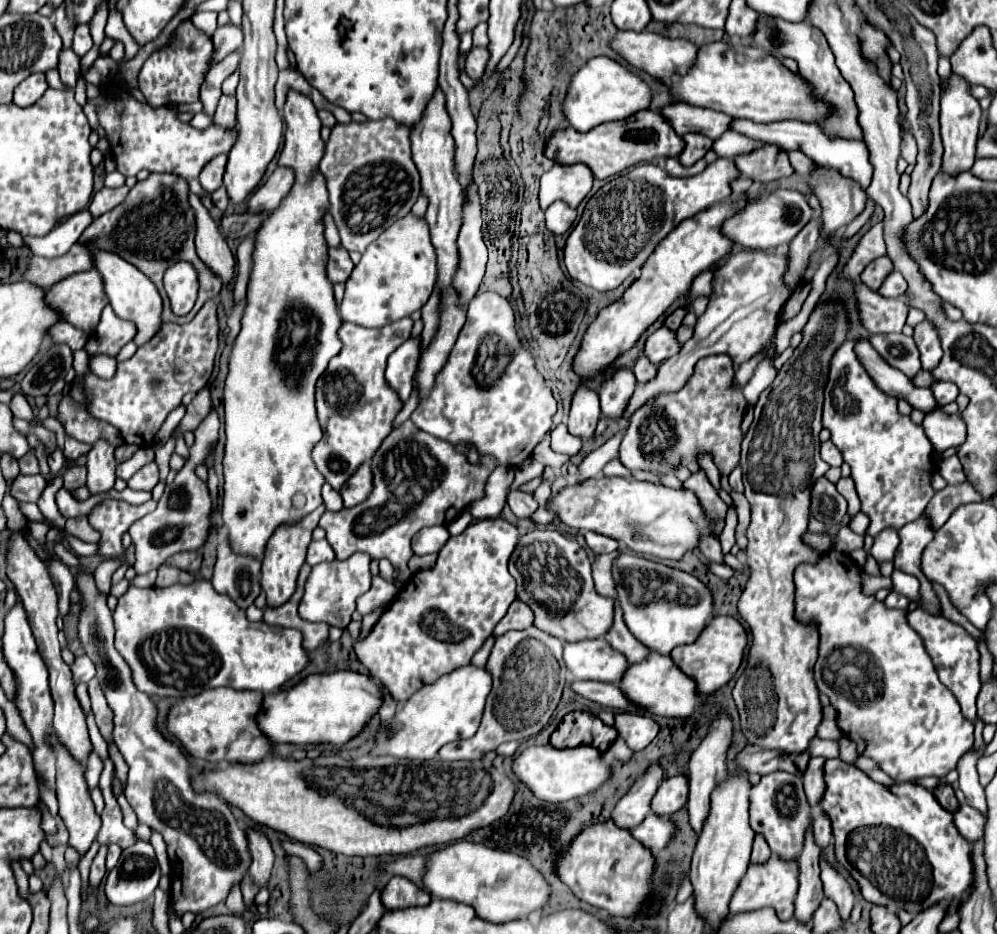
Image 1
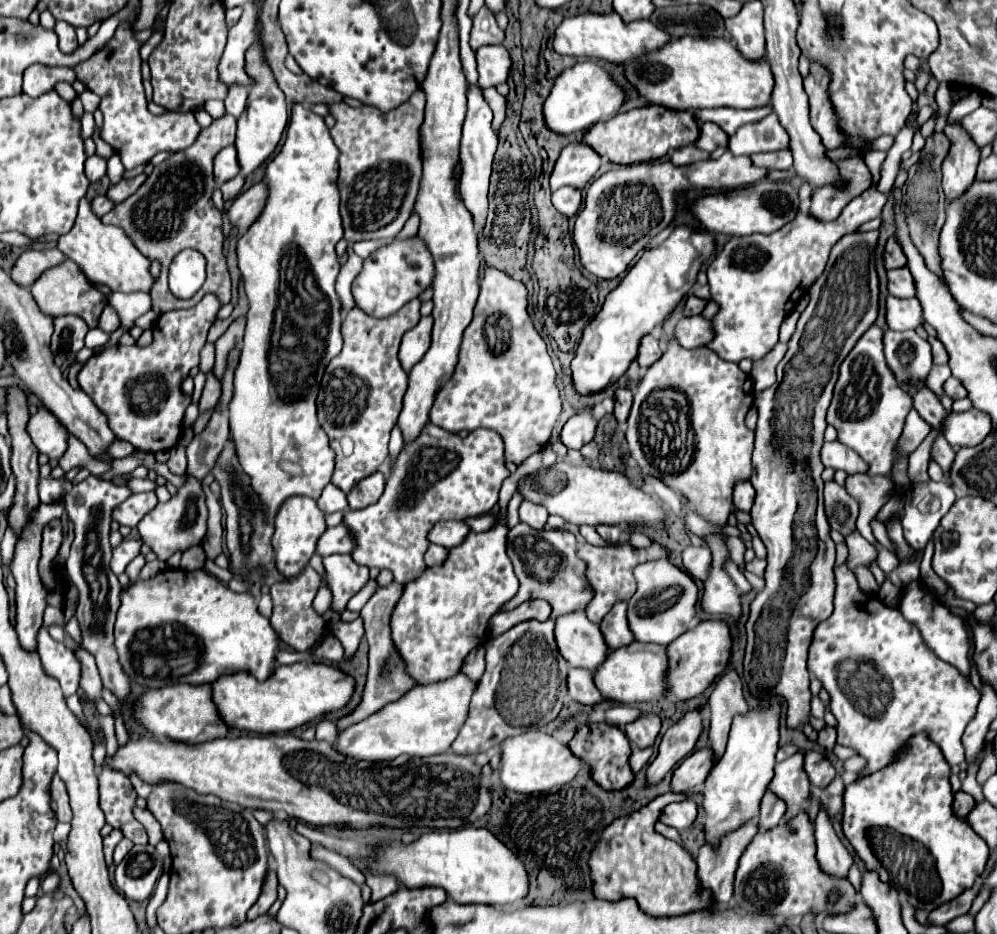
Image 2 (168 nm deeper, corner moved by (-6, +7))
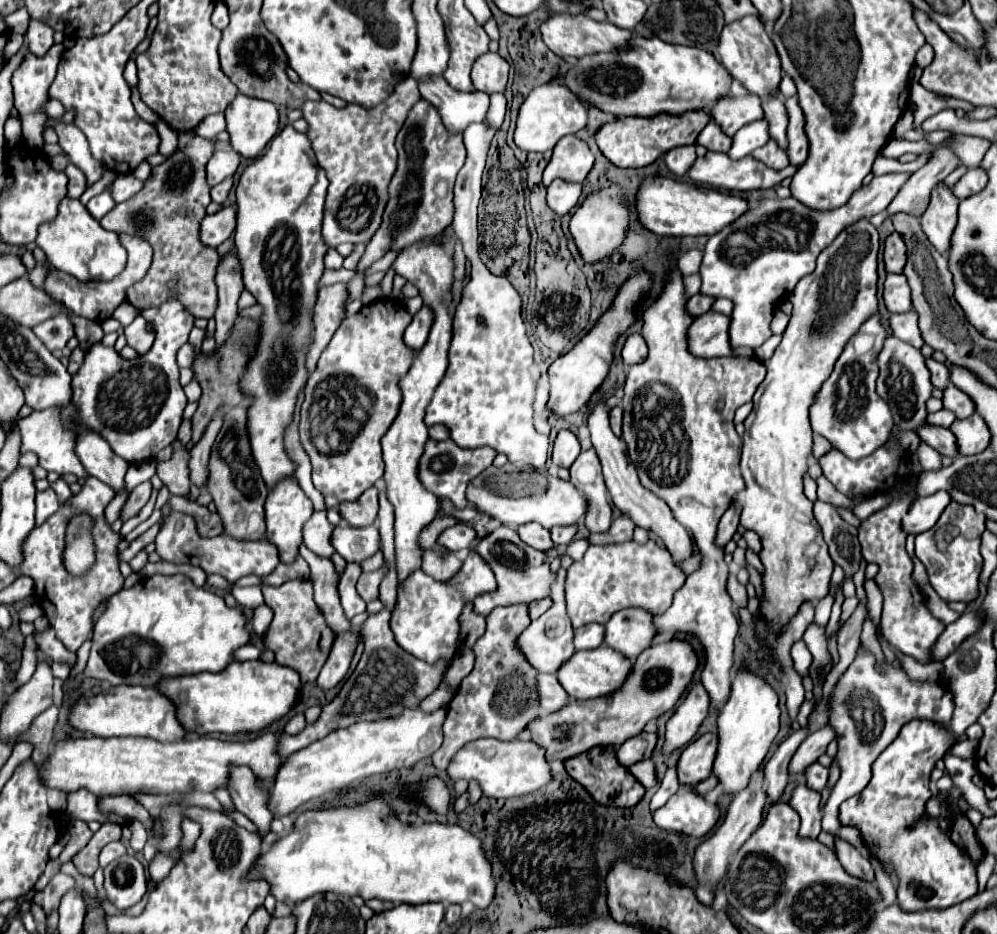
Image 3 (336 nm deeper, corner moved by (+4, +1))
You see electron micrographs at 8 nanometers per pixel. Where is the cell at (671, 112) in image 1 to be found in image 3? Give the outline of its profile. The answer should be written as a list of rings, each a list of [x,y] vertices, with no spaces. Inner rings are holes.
[[[754,94],[722,96],[712,108],[712,120],[728,134],[734,136],[744,124],[764,118],[762,100]]]

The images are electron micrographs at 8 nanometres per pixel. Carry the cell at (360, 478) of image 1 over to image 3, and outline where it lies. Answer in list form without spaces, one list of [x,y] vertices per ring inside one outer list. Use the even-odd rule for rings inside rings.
[[[372,486],[362,498],[358,498],[358,502],[344,502],[340,514],[350,526],[370,526],[378,516],[378,508],[378,488]]]

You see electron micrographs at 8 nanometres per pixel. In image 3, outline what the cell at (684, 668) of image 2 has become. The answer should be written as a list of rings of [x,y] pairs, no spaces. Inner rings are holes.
[[[668,640],[648,646],[640,652],[624,684],[612,696],[608,694],[594,700],[574,700],[548,716],[536,718],[526,726],[526,730],[530,732],[532,742],[546,750],[548,762],[566,762],[568,758],[580,756],[596,746],[620,748],[622,742],[640,734],[652,718],[658,718],[674,708],[686,686],[692,682],[696,668],[698,658],[688,642]]]

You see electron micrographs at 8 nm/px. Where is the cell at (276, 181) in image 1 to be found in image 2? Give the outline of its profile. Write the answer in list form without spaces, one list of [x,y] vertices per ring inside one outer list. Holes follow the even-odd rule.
[[[266,182],[254,184],[246,192],[242,192],[230,206],[230,210],[228,210],[230,222],[244,232],[246,228],[250,228],[250,224],[256,220],[256,216],[260,216],[266,200],[268,200],[268,184]]]

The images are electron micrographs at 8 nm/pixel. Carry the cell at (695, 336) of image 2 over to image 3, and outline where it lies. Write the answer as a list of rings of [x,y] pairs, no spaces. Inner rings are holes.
[[[710,310],[698,316],[688,330],[690,352],[702,358],[733,356],[728,326],[730,326],[730,316],[726,314]]]

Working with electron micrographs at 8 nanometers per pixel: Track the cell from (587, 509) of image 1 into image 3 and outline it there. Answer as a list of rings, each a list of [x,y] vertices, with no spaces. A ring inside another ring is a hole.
[[[512,464],[502,468],[488,466],[482,474],[472,478],[466,488],[466,500],[480,514],[486,514],[510,528],[518,528],[528,522],[538,522],[548,530],[552,526],[570,526],[578,524],[586,510],[586,500],[570,482],[536,470],[516,470]]]

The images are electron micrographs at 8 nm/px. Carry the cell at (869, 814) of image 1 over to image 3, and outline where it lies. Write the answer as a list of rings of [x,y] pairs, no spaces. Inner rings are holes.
[[[914,720],[908,722],[898,738],[878,756],[878,760],[872,766],[872,780],[868,786],[858,794],[856,798],[846,800],[840,806],[840,822],[846,826],[856,826],[866,844],[870,846],[870,852],[878,856],[884,864],[892,864],[898,878],[900,878],[900,904],[910,904],[912,910],[928,910],[928,908],[948,908],[950,904],[964,902],[972,898],[978,892],[978,880],[976,880],[976,864],[940,830],[938,820],[920,820],[924,812],[924,804],[930,800],[930,772],[952,746],[956,744],[956,736],[950,728],[932,722],[932,720]]]

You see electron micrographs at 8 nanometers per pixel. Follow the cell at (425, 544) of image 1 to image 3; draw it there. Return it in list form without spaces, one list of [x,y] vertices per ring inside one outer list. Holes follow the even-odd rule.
[[[456,524],[452,528],[446,528],[440,536],[438,542],[442,542],[442,546],[446,546],[450,552],[454,550],[462,550],[462,548],[470,548],[470,544],[476,540],[476,530],[468,524]]]

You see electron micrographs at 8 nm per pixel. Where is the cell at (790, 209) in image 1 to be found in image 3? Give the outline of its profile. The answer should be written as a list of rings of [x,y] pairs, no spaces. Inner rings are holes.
[[[646,176],[640,182],[640,188],[634,196],[632,208],[636,212],[636,220],[650,232],[660,236],[710,236],[722,230],[726,222],[734,222],[738,214],[744,214],[748,210],[748,202],[718,192],[708,186],[692,184],[692,182],[680,182],[664,176]]]

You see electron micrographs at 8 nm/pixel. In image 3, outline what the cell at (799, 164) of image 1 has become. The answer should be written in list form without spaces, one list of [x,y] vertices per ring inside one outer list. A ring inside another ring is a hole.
[[[762,118],[760,122],[750,122],[750,124],[742,126],[742,130],[736,132],[734,144],[732,144],[728,156],[732,160],[740,160],[740,158],[752,154],[756,148],[764,146],[768,140],[770,140],[770,136],[768,136],[766,118]]]

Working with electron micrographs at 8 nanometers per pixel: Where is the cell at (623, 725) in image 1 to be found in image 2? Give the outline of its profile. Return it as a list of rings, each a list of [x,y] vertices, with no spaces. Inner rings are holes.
[[[644,712],[640,718],[626,724],[626,736],[638,748],[652,746],[658,732],[660,732],[660,718],[652,712]]]

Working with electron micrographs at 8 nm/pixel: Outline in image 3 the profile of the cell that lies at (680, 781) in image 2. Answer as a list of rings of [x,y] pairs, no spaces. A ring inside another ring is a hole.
[[[702,734],[692,744],[688,744],[678,760],[680,784],[698,784],[712,774],[712,764],[718,750],[716,734]]]

